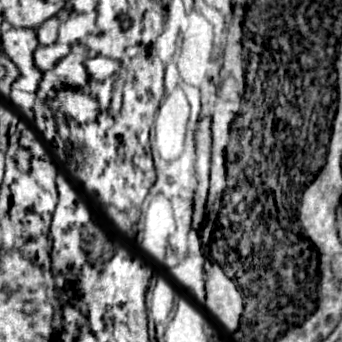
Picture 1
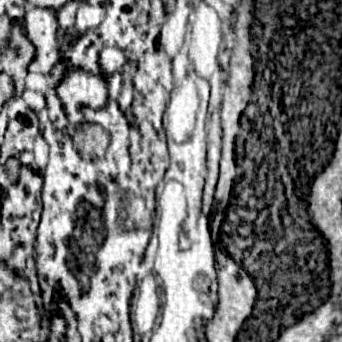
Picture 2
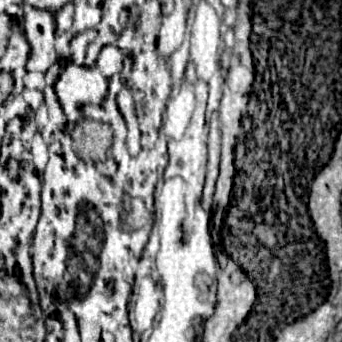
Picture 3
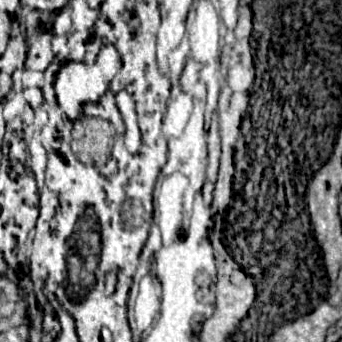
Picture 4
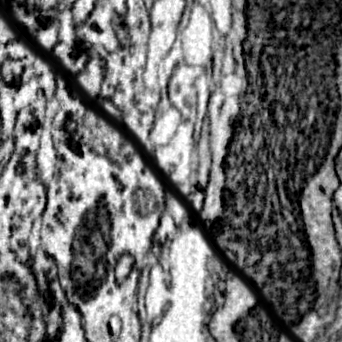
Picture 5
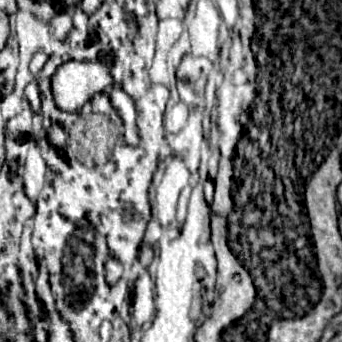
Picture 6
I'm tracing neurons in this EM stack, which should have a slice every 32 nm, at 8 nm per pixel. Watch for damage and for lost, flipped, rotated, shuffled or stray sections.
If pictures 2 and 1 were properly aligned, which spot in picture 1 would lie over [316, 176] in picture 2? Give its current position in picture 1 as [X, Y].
[307, 184]

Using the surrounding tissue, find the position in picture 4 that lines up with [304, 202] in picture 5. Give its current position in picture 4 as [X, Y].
[310, 197]

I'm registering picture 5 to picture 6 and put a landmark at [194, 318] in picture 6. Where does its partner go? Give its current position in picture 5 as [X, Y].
[206, 308]

